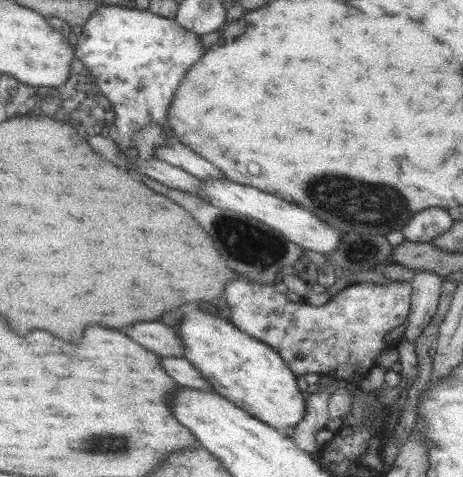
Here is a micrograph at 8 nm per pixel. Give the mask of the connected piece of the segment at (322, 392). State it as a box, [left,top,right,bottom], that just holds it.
[291,384,331,453]

